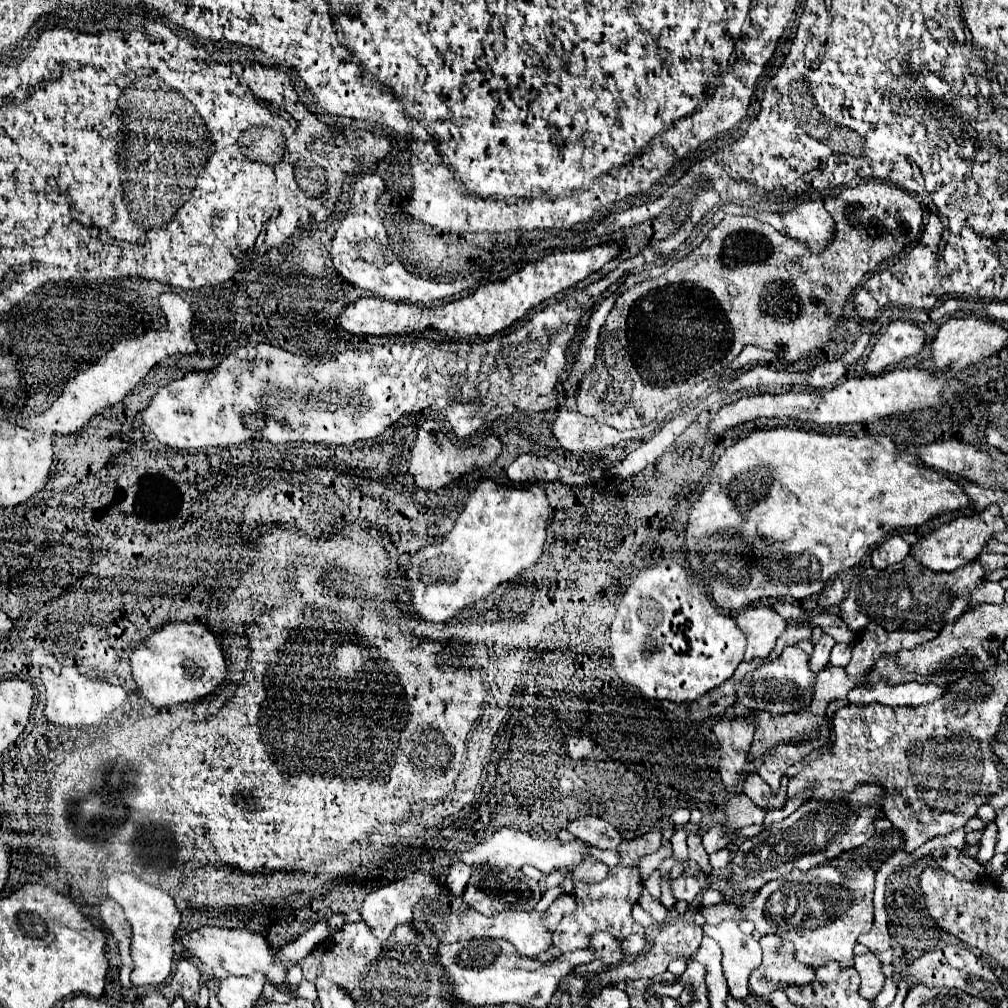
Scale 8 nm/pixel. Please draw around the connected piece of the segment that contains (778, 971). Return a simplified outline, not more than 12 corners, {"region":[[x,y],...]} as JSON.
{"region":[[765,935],[763,963],[749,977],[767,999],[779,981],[807,985],[815,969],[795,961],[789,941]]}

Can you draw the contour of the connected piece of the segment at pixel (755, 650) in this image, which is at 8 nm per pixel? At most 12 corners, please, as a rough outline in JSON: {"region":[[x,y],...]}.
{"region":[[771,607],[735,617],[745,661],[767,661],[785,619]]}

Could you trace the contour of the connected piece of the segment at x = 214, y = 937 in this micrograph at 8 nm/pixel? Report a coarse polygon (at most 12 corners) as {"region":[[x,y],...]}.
{"region":[[201,927],[181,937],[209,967],[265,975],[279,991],[287,967],[263,935]]}

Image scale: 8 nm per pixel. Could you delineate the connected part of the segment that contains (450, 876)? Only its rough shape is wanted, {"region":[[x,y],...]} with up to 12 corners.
{"region":[[453,863],[445,887],[455,897],[461,895],[473,867]]}

